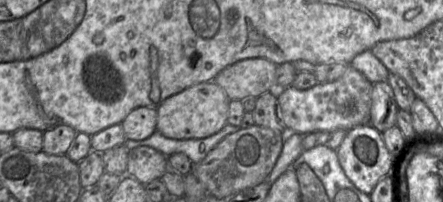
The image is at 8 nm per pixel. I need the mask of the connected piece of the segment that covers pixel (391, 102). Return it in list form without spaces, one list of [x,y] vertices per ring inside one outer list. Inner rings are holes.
[[[374,83],[371,95],[369,124],[378,131],[384,132],[397,124],[397,113],[399,109],[389,83]]]

